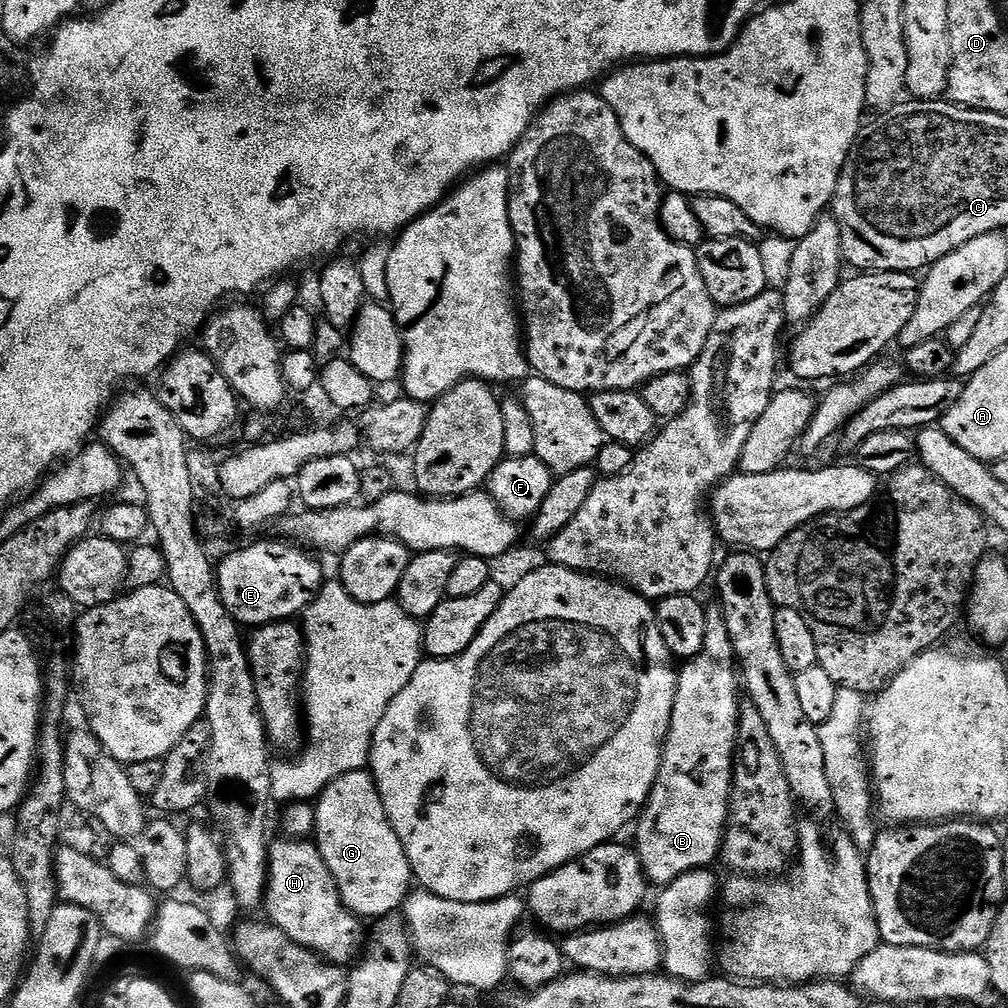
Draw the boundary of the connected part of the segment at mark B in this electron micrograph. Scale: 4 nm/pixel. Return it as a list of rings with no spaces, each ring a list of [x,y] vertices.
[[[713,606],[707,609],[706,618],[706,642],[702,642],[702,650],[693,660],[683,661],[676,678],[676,693],[674,694],[674,710],[672,711],[672,721],[668,727],[668,737],[664,739],[664,753],[660,759],[660,773],[654,782],[652,792],[648,795],[648,802],[644,806],[635,821],[636,844],[634,851],[640,860],[640,865],[644,871],[644,879],[649,885],[660,884],[667,886],[670,882],[677,880],[682,874],[693,872],[699,868],[712,866],[720,856],[720,846],[724,843],[724,827],[728,821],[728,803],[730,802],[730,790],[732,789],[732,755],[736,749],[736,723],[740,717],[740,701],[742,699],[742,680],[738,675],[738,661],[736,651],[732,645],[732,639],[728,633],[728,627],[724,621],[723,611],[719,607]]]

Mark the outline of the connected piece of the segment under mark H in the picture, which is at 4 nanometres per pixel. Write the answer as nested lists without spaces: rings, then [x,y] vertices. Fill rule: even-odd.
[[[308,838],[273,839],[268,845],[268,890],[264,893],[267,919],[286,938],[309,948],[331,964],[351,965],[366,947],[366,924],[346,907],[330,866]]]

